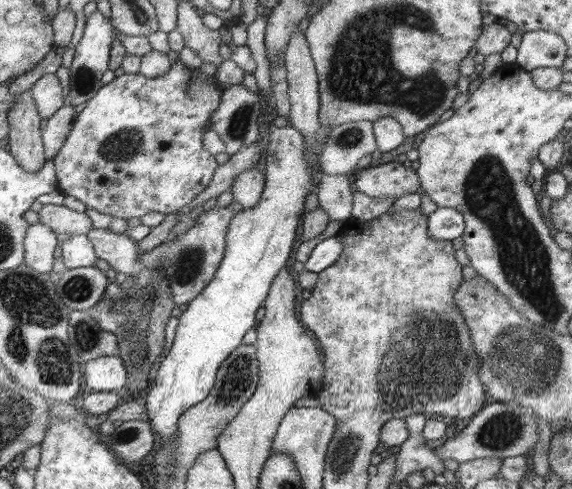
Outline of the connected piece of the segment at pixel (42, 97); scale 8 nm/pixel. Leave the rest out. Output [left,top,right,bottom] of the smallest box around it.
[30,75,65,120]

